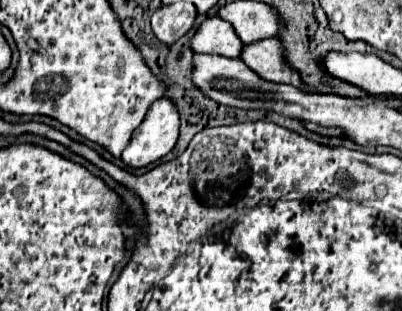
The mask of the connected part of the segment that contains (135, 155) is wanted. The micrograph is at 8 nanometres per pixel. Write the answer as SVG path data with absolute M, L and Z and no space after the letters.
M158 98L144 122L134 130L130 144L122 152L122 160L130 168L142 168L166 156L178 140L180 114L168 98Z

